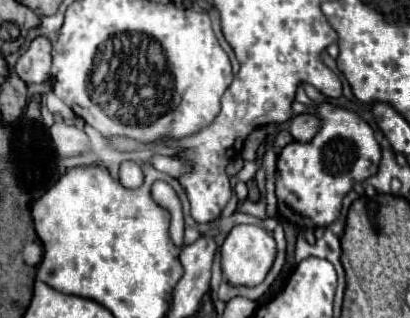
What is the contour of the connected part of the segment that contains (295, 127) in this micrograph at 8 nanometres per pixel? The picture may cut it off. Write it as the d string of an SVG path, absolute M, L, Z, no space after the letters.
M300 114L290 120L290 132L292 132L294 140L298 140L298 142L308 142L310 138L314 138L318 134L320 126L322 126L322 122L316 114Z

